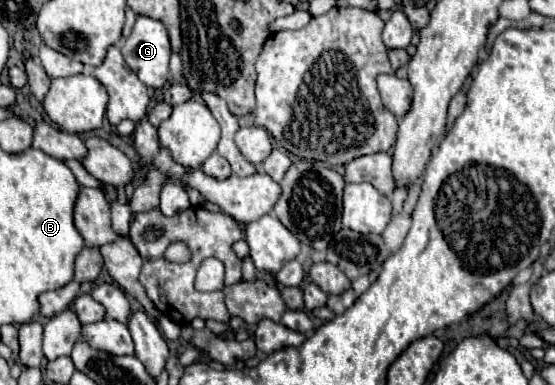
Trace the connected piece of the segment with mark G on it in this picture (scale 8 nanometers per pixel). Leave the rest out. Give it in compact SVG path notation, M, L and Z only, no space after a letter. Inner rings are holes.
M138 16L132 34L122 46L126 64L150 88L162 88L168 80L170 40L164 24L148 16Z

